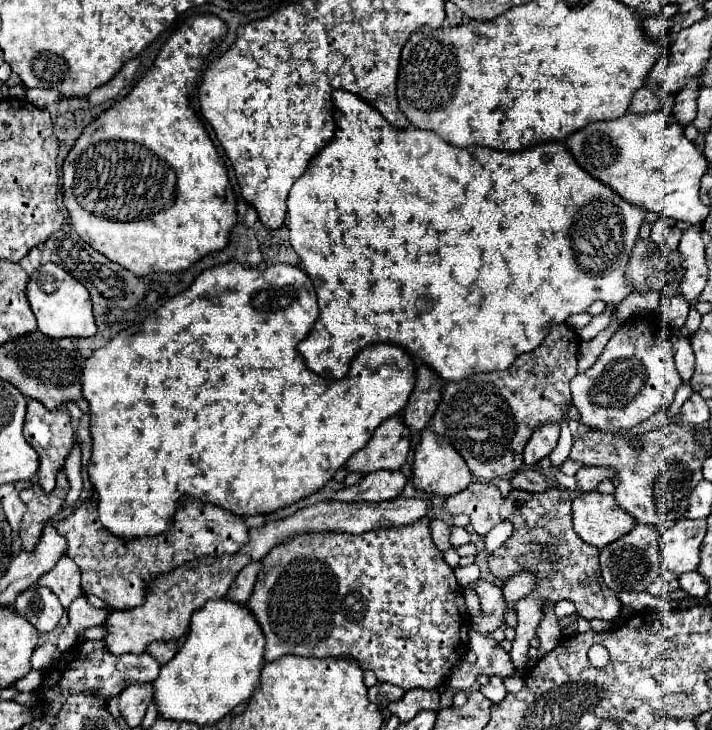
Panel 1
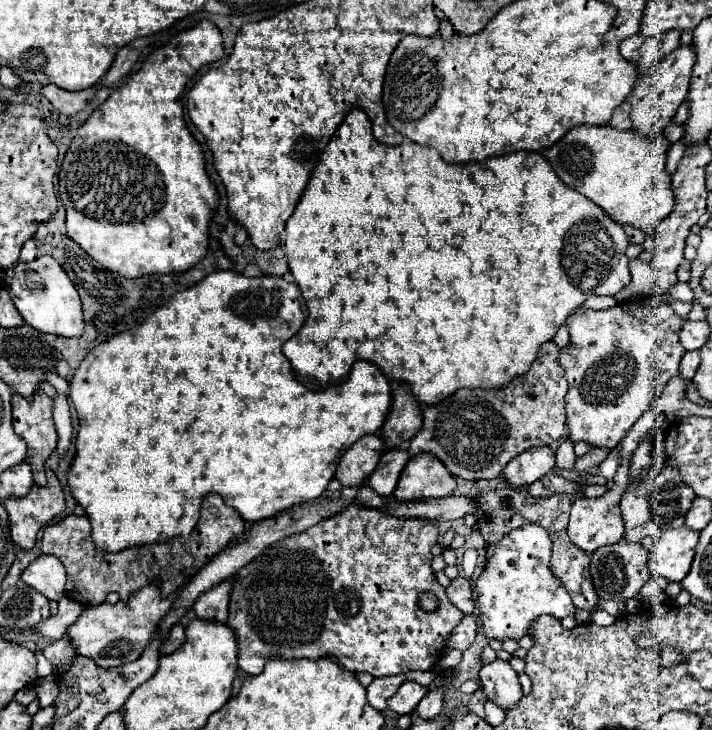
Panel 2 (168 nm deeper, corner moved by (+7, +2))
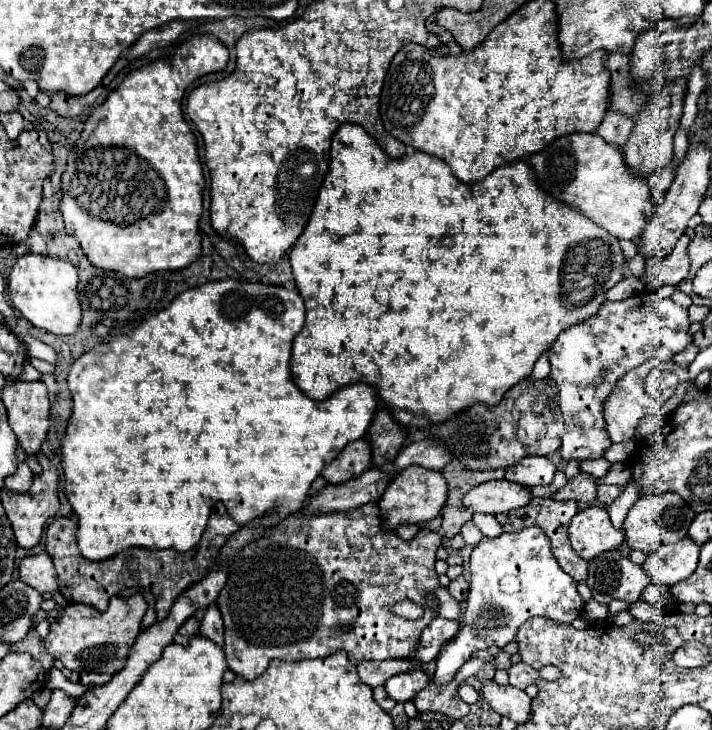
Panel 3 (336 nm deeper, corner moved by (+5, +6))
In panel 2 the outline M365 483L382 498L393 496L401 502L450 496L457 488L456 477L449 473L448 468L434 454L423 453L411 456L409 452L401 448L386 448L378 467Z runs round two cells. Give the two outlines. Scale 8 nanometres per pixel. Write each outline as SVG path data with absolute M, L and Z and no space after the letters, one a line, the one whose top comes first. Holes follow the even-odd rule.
M386 448L378 467L370 474L365 483L382 498L392 497L396 485L398 485L400 474L410 457L409 452L401 448Z
M423 453L411 456L404 466L393 497L401 502L450 496L457 488L456 477L434 456Z

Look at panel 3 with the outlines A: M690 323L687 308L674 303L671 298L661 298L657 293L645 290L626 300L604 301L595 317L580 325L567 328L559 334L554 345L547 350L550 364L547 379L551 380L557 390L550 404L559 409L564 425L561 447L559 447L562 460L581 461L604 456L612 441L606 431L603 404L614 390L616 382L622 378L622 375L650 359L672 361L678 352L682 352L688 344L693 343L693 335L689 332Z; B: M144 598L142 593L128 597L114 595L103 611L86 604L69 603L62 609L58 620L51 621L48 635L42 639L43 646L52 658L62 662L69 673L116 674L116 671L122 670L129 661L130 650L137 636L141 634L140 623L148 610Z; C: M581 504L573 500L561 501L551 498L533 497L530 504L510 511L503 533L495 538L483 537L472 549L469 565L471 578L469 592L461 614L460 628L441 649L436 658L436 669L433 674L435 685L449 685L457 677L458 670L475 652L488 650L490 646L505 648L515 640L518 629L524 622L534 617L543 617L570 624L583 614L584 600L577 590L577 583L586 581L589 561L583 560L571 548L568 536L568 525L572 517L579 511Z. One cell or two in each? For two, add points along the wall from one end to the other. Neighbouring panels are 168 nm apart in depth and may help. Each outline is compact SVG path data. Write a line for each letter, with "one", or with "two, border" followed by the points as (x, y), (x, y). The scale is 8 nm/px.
A: one
B: one
C: two, border (503, 532), (517, 531), (526, 526), (538, 526), (549, 541), (553, 557), (576, 583)

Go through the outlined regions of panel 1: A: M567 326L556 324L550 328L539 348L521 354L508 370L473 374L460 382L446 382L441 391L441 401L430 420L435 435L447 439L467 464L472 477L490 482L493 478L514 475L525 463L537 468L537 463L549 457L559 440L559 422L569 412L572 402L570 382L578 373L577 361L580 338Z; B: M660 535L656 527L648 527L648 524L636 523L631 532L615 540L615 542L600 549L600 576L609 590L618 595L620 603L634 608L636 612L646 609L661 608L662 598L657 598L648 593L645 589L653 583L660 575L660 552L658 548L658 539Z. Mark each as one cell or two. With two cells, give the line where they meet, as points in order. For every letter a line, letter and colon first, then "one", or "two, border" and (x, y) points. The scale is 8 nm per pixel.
A: two, border (557, 425), (554, 422), (547, 423), (529, 438), (522, 452), (524, 462)
B: two, border (645, 591), (623, 591), (618, 595)

